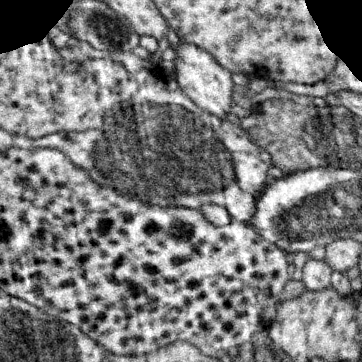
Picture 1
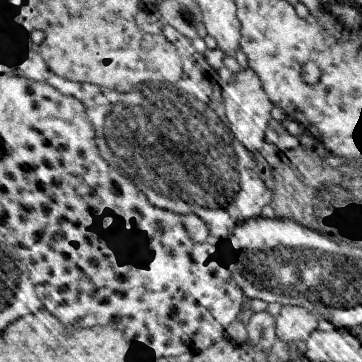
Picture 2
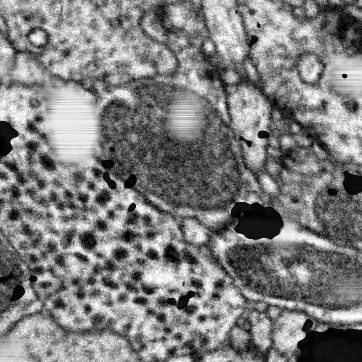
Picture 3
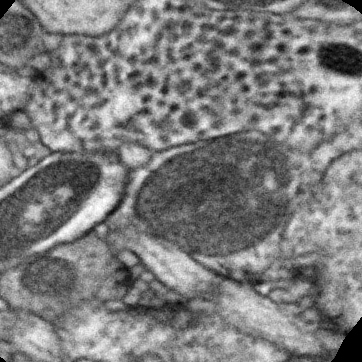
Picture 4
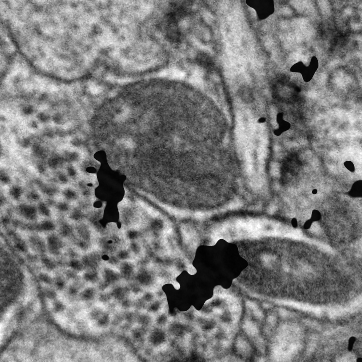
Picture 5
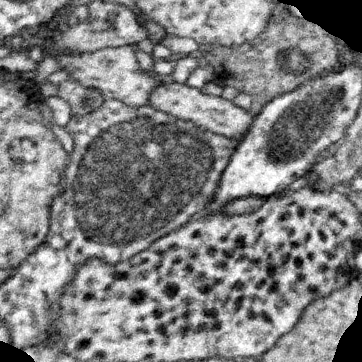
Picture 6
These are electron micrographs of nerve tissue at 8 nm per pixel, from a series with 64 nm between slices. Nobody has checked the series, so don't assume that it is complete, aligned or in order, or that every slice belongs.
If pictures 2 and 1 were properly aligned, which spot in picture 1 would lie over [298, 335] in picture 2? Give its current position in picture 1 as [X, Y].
[353, 269]

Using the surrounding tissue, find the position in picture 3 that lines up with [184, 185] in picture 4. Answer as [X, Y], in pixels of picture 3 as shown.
[182, 176]

